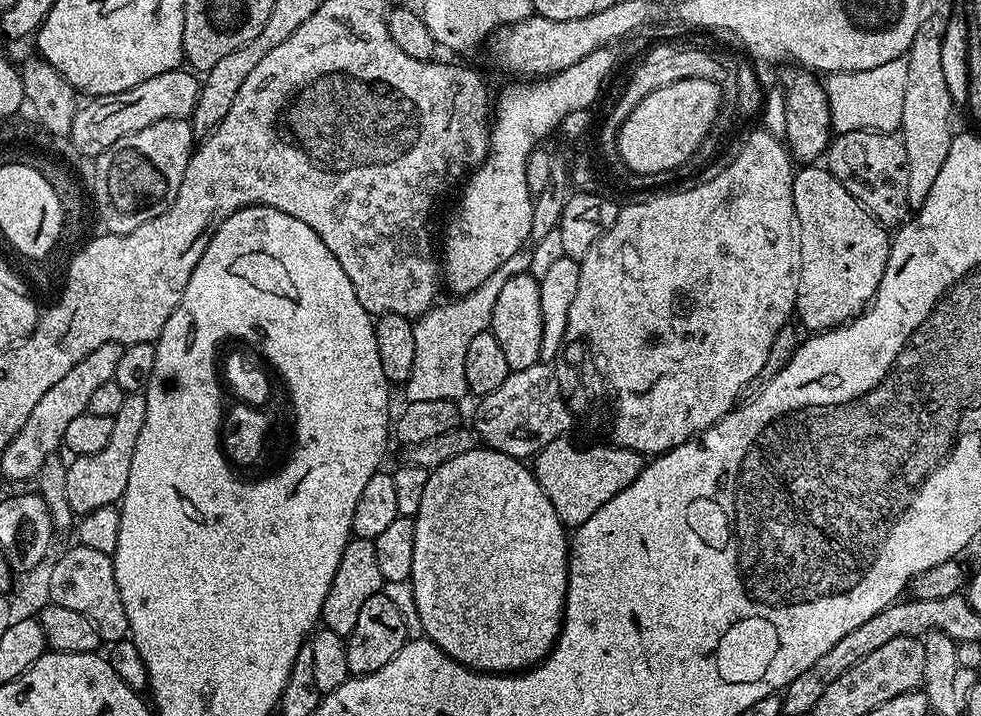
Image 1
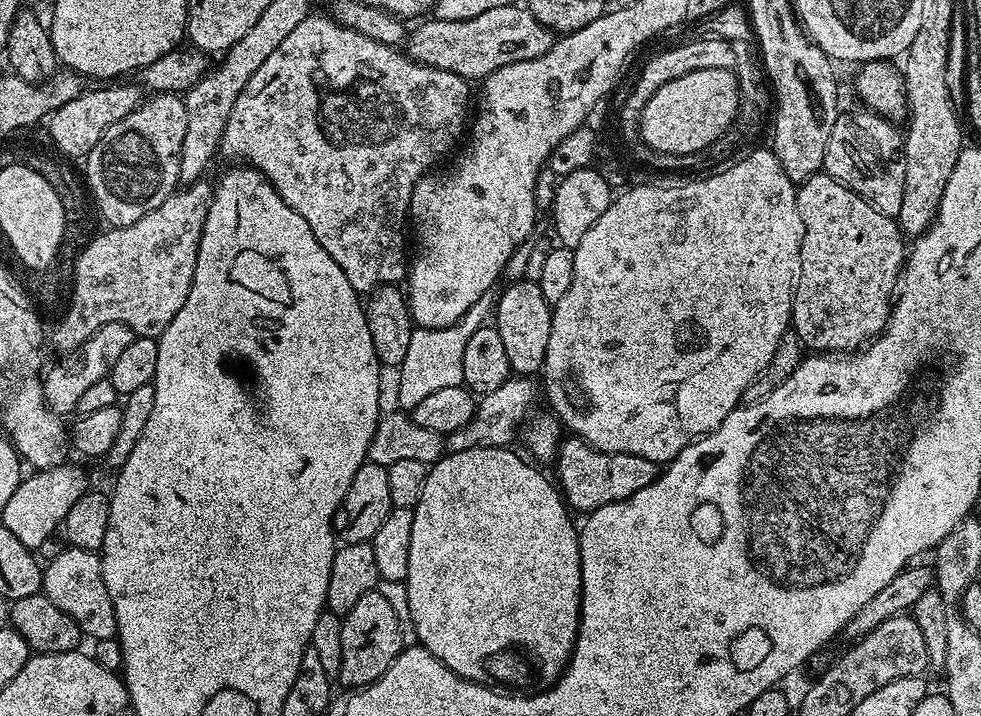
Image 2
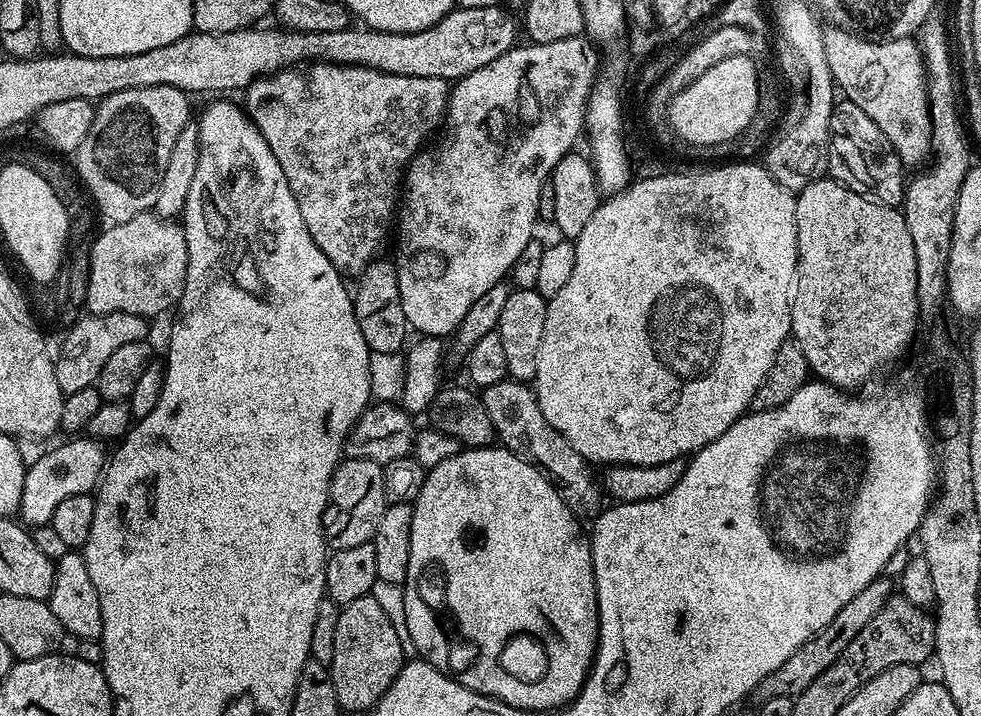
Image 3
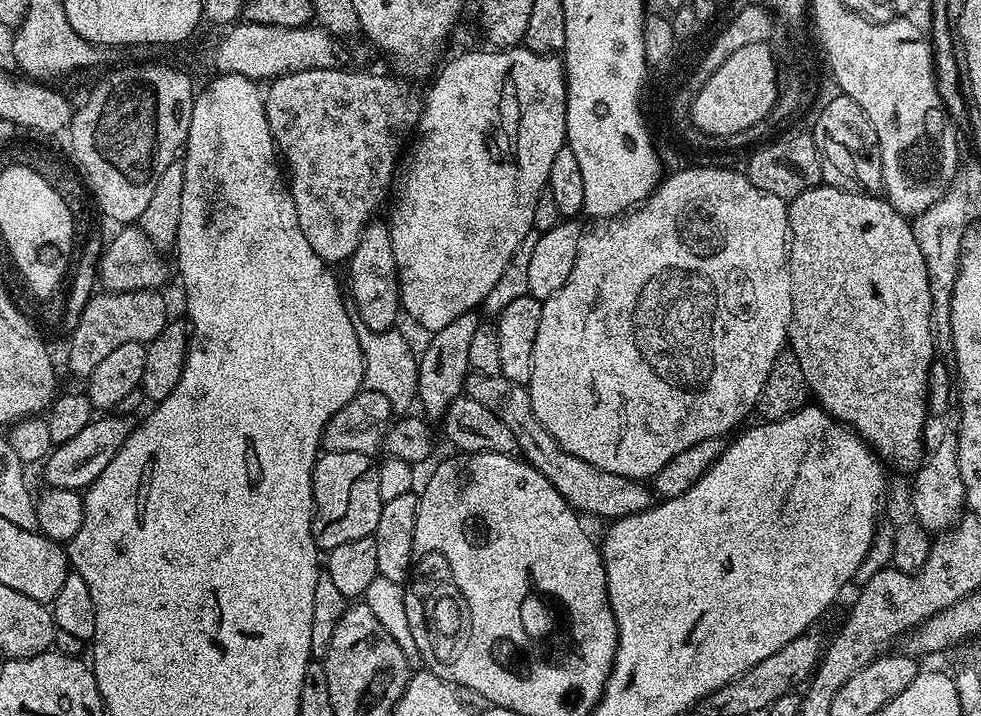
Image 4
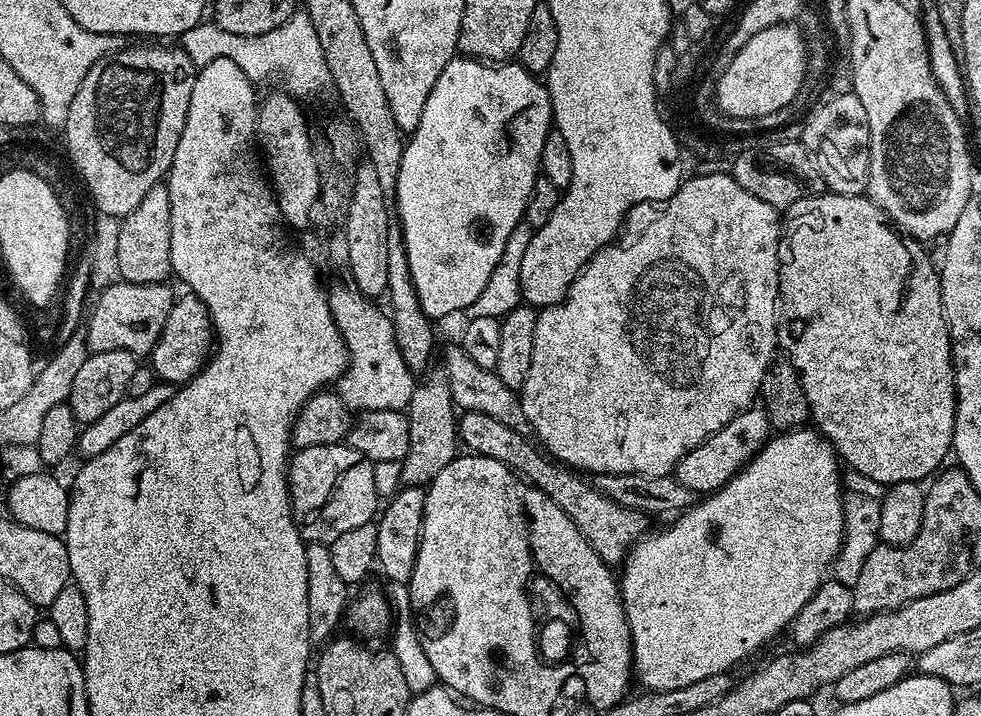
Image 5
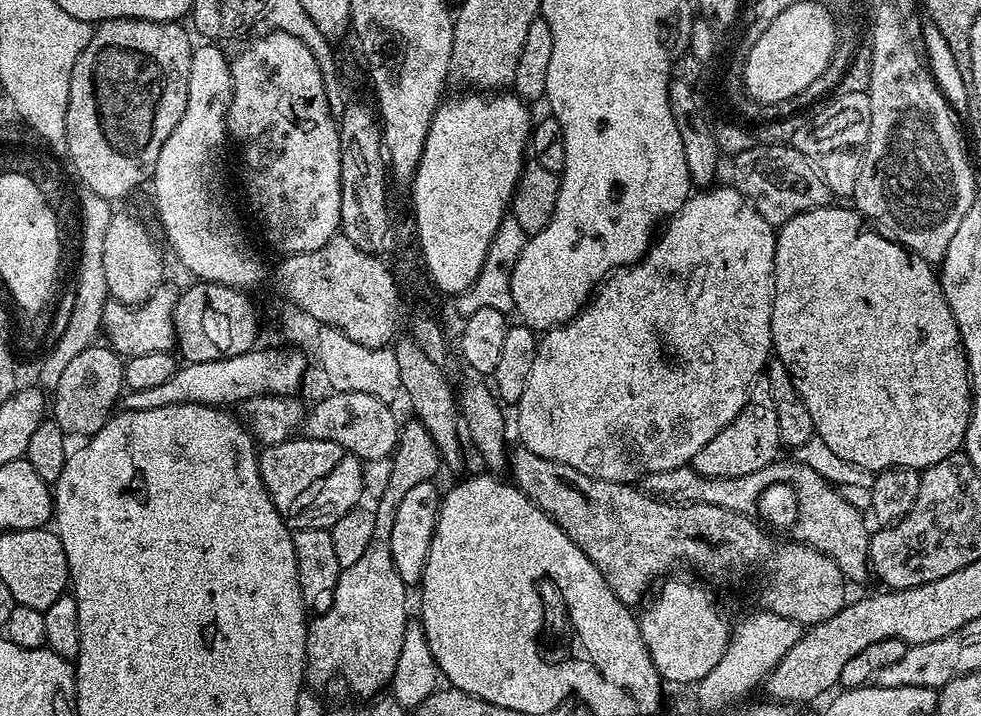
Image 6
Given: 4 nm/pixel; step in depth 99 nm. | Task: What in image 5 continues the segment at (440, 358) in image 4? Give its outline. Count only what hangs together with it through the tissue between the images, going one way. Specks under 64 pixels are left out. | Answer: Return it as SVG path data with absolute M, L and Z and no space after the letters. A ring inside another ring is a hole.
M433 367L419 377L406 409L410 426L410 450L398 464L401 485L418 488L438 478L438 473L450 466L458 454L458 409L452 399L452 382L443 367Z

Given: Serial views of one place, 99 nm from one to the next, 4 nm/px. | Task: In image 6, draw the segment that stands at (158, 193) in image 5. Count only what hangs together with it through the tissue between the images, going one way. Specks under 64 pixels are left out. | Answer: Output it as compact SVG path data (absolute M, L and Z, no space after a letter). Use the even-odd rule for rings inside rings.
M117 211L110 218L110 230L106 230L106 243L98 264L106 270L106 286L109 297L123 304L145 304L152 293L165 283L164 256L152 237L152 232L136 216Z

